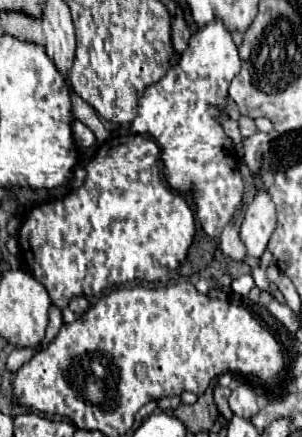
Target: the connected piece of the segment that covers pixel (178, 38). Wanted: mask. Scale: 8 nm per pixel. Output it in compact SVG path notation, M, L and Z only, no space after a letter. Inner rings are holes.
M173 18L171 24L173 24L173 34L171 34L173 46L175 46L177 52L185 52L187 50L187 42L191 38L191 32L189 32L189 28L187 28L183 18Z

